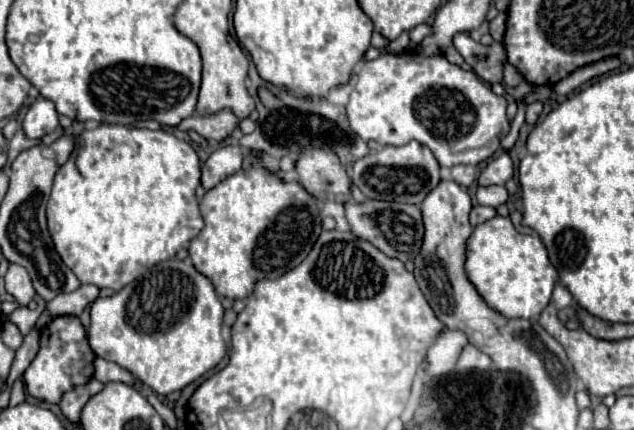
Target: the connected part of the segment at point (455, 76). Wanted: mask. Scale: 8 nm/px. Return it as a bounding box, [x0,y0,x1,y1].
[346,51,508,167]

